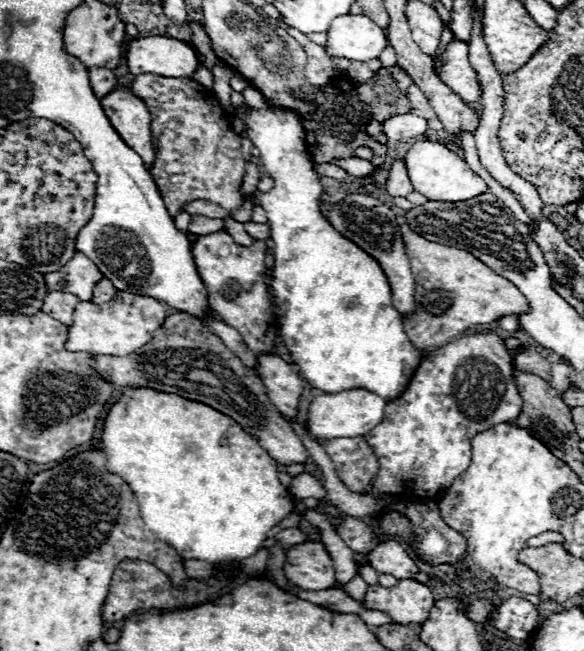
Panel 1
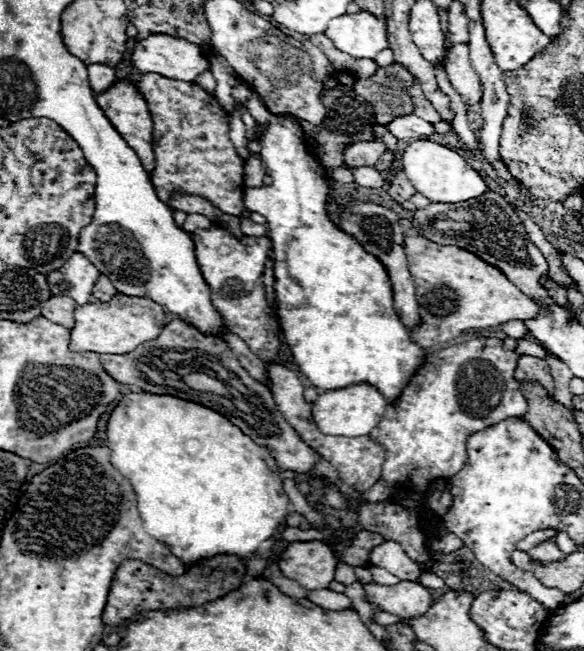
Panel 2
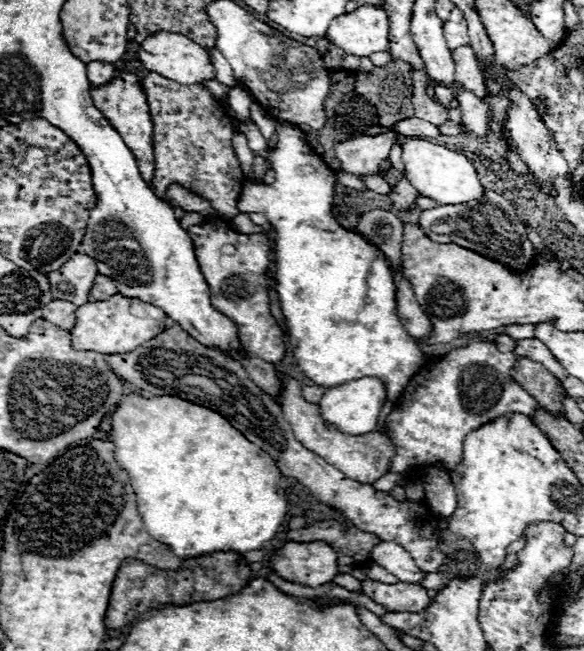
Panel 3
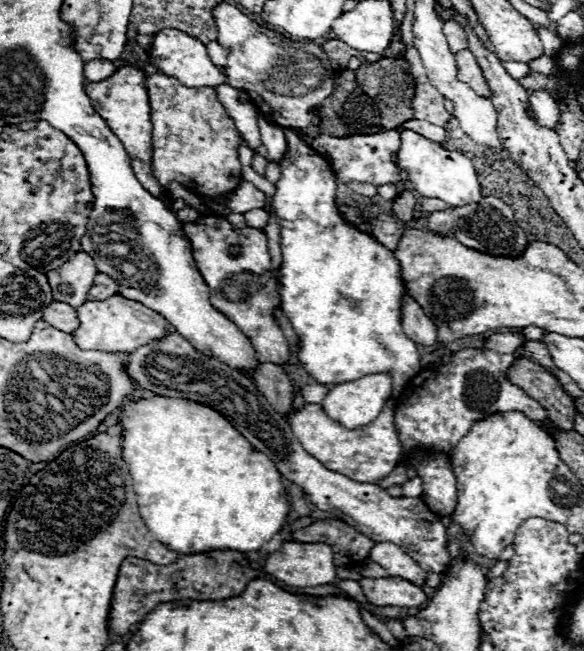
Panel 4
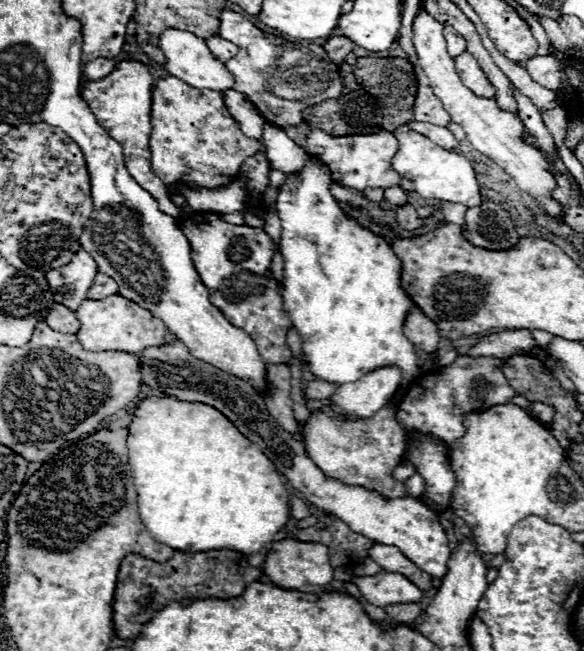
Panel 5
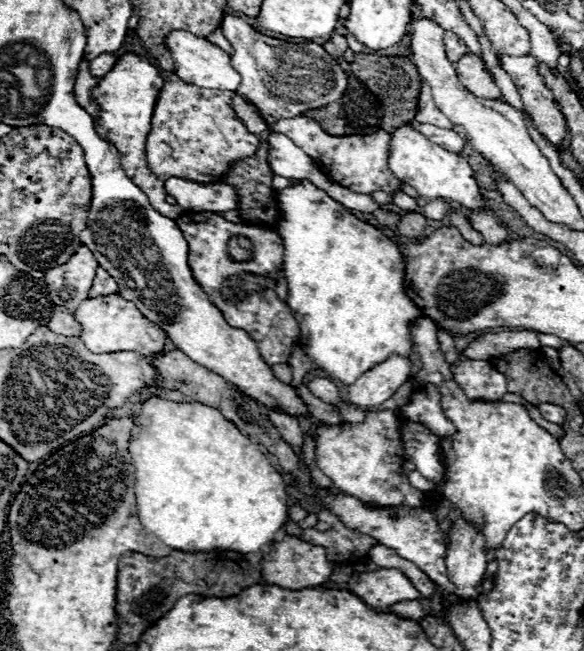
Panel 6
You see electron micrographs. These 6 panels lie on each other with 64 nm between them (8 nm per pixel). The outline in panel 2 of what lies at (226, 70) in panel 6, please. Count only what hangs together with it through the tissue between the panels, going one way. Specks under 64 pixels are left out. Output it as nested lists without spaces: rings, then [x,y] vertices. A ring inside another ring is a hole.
[[[152,34],[150,38],[140,40],[132,52],[132,62],[138,72],[144,72],[144,74],[156,72],[164,78],[184,80],[184,82],[194,82],[202,72],[210,70],[210,62],[198,44],[192,44],[184,38],[168,36],[168,34]]]

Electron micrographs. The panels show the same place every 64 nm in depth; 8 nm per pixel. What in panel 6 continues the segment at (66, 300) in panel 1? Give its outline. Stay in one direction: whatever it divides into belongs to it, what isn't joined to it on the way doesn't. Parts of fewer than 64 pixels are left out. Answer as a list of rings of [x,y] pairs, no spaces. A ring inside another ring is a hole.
[[[56,306],[52,310],[48,328],[56,334],[62,334],[62,336],[80,336],[80,332],[82,332],[82,326],[74,320],[72,312],[66,310],[64,306]]]

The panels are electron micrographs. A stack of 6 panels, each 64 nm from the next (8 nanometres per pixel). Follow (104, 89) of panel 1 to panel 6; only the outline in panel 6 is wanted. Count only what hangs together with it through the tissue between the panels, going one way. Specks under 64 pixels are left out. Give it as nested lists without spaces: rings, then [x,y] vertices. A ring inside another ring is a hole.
[[[102,54],[102,56],[98,56],[98,58],[94,58],[92,62],[90,62],[90,72],[96,76],[96,78],[102,78],[102,76],[106,76],[110,70],[112,70],[112,66],[116,64],[116,56],[114,54]]]

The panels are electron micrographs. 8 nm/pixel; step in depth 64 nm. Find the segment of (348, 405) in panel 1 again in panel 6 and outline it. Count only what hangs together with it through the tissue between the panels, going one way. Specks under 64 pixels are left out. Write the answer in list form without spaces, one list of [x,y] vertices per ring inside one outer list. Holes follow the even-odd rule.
[[[398,354],[388,356],[382,364],[370,368],[352,386],[348,386],[350,404],[358,408],[378,406],[388,400],[402,384],[408,382],[412,374],[412,358],[402,358]]]

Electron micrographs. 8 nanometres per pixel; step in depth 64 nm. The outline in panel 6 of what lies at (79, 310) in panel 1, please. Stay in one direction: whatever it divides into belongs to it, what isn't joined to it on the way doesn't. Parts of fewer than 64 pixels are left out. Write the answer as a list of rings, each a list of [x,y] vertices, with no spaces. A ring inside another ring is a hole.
[[[120,294],[88,298],[78,306],[74,318],[82,324],[80,340],[90,352],[138,352],[142,356],[154,356],[160,354],[166,344],[166,334],[162,328],[146,320],[140,310]]]

